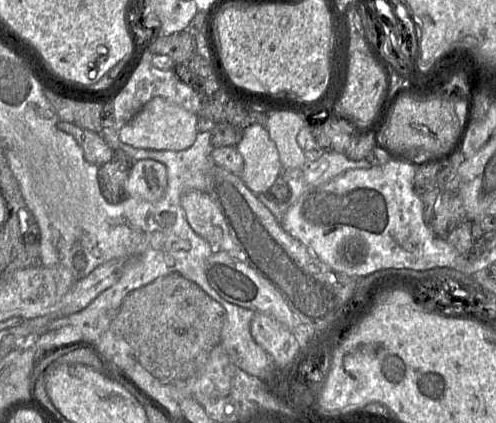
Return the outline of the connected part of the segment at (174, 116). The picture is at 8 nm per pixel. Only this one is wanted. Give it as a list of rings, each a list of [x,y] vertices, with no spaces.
[[[154,97],[118,132],[121,142],[135,148],[148,150],[182,151],[190,148],[197,137],[198,115],[182,106]]]

